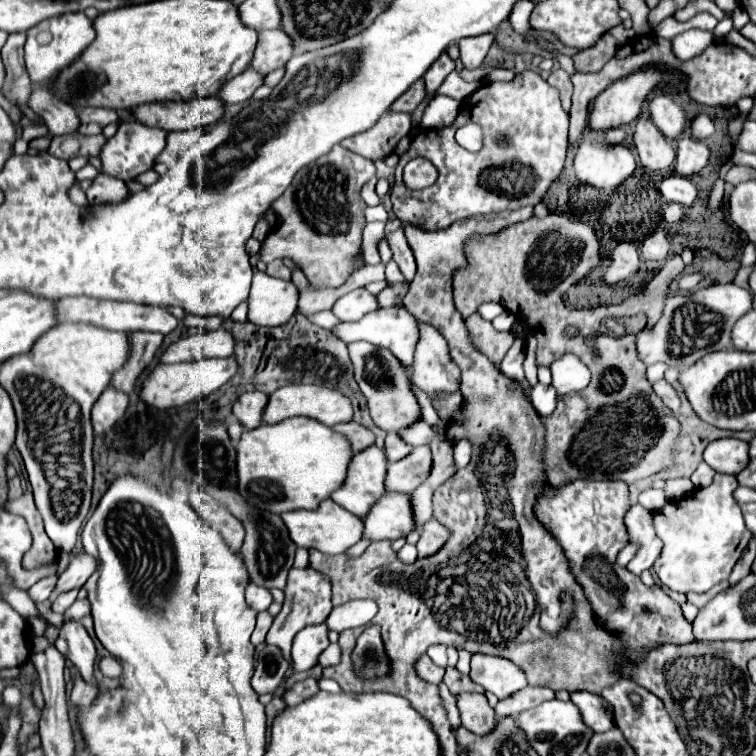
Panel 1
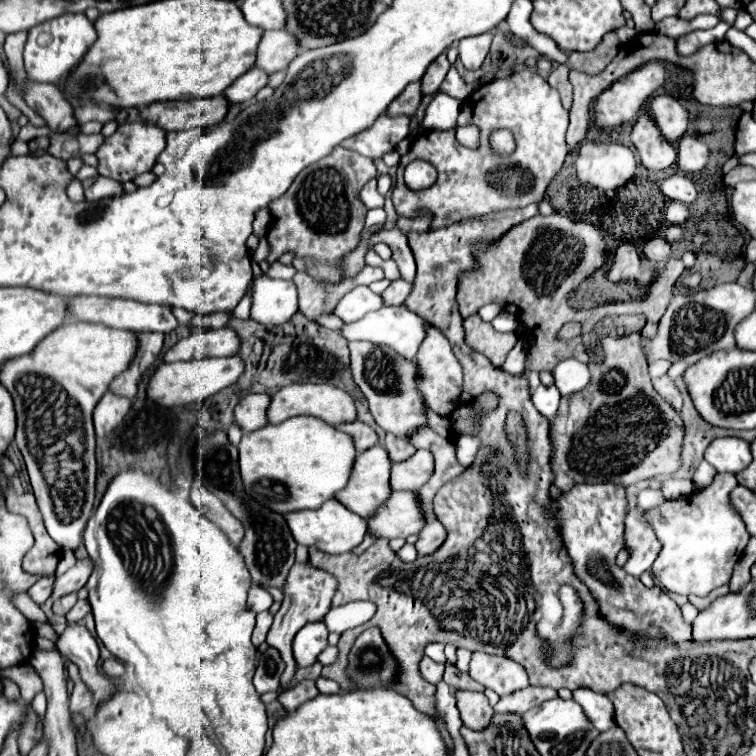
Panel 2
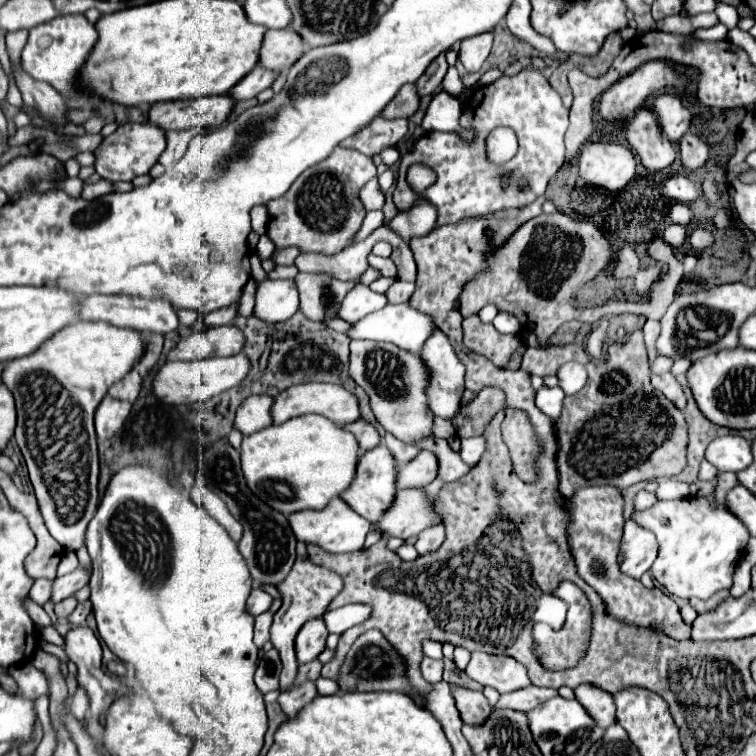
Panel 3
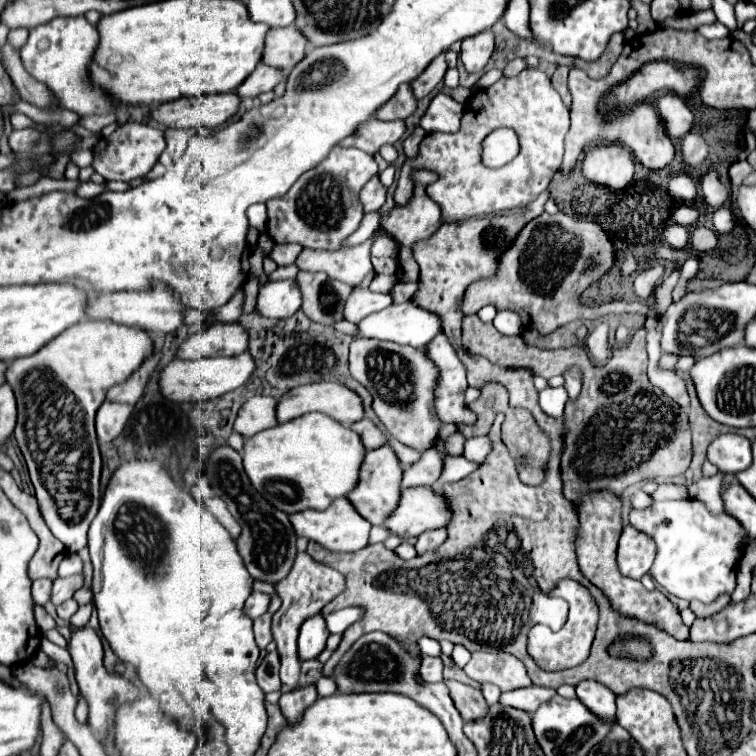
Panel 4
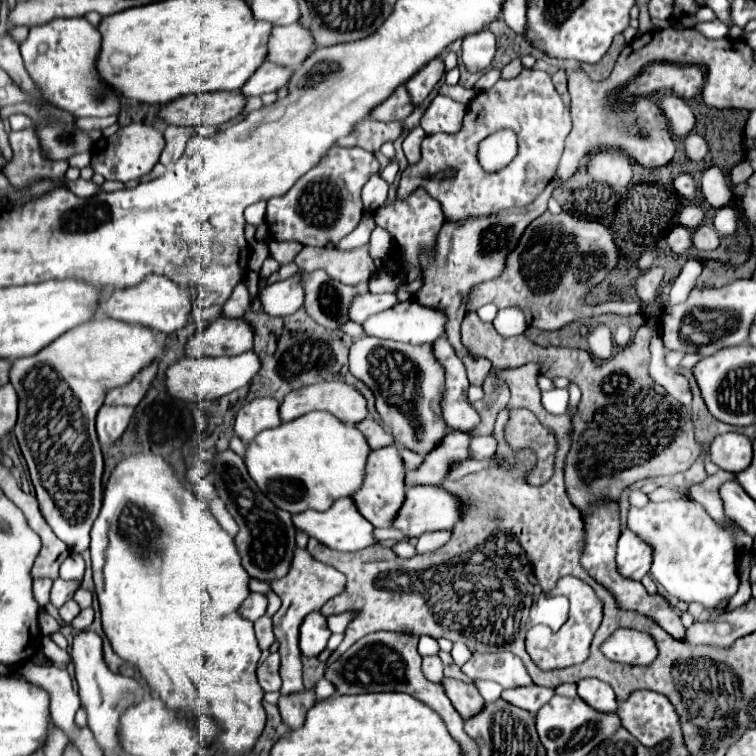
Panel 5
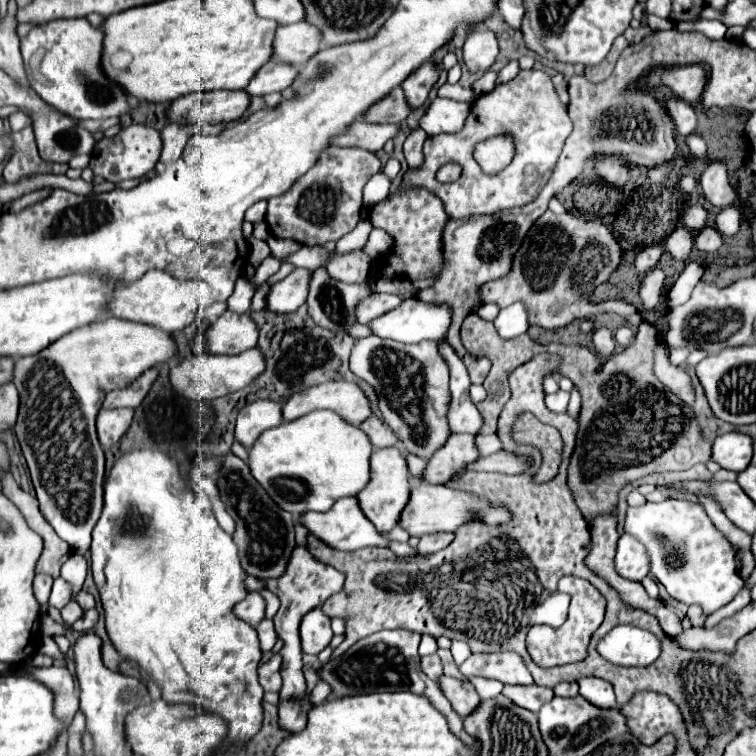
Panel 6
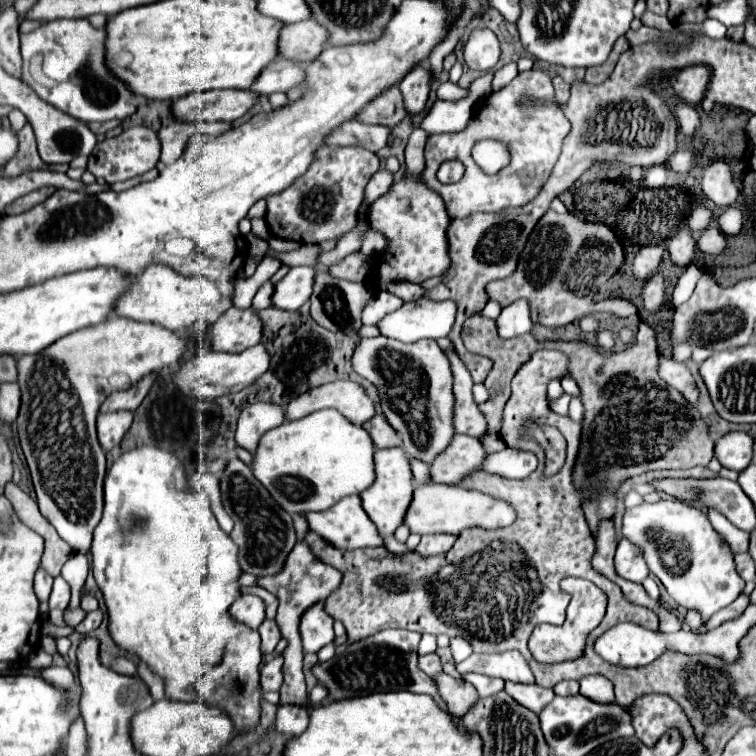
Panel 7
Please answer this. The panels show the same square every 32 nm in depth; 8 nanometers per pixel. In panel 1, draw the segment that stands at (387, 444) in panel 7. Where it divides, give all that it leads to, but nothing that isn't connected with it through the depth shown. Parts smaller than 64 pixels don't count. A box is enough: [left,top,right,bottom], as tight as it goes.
[334,422,374,452]

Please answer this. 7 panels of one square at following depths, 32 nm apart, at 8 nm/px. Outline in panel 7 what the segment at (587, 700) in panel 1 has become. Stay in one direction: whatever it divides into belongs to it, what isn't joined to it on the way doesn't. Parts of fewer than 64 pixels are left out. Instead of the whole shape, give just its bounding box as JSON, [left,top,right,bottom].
[580,676,614,704]

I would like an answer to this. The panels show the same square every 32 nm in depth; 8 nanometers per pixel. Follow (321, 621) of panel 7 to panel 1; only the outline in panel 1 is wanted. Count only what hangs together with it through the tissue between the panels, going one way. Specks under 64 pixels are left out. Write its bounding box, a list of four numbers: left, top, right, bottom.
[292,624,328,672]

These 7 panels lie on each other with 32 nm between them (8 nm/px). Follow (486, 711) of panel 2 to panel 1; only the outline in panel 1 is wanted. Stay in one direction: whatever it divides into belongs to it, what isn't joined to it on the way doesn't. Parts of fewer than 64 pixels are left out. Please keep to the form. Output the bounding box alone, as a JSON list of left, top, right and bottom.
[458,694,496,736]

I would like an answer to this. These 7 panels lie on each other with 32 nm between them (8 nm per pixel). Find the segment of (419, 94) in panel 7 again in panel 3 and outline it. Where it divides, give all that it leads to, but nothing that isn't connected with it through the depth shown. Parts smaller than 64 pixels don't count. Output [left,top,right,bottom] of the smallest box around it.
[416,54,448,96]

